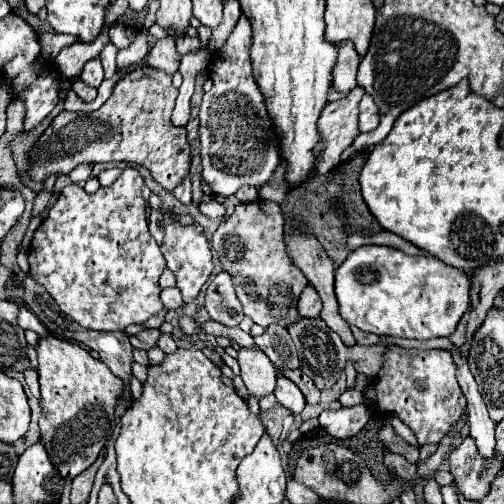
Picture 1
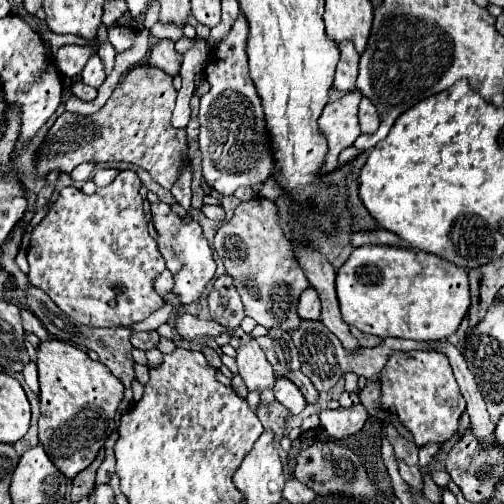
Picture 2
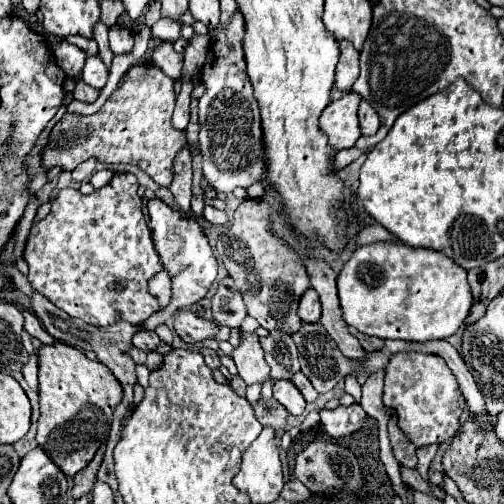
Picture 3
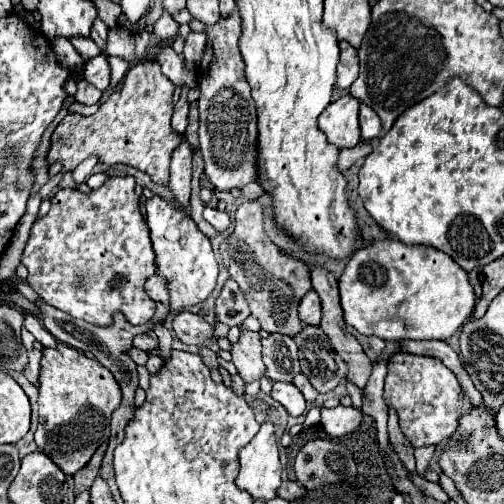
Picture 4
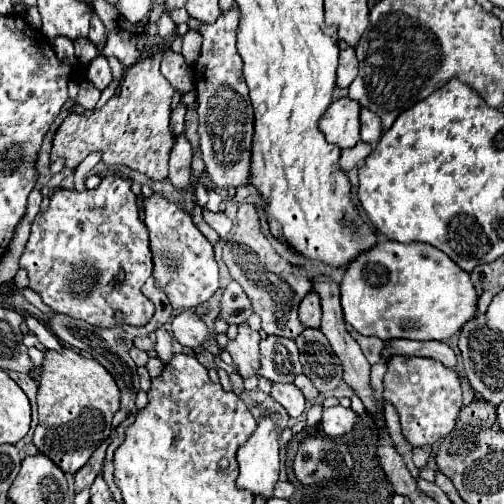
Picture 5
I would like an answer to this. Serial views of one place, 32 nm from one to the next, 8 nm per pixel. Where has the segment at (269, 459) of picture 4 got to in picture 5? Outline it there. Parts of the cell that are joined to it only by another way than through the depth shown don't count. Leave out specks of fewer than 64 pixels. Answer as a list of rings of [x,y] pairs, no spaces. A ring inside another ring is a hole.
[[[270,418],[258,422],[258,430],[238,450],[240,476],[236,484],[250,490],[254,496],[272,498],[280,476],[278,460],[278,434]]]

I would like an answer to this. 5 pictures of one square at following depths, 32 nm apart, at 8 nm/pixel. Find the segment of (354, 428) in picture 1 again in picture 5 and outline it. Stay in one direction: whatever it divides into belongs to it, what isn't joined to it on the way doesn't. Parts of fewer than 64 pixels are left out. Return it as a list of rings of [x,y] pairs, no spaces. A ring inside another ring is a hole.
[[[344,406],[324,408],[322,412],[322,428],[332,438],[348,434],[358,424],[358,420],[360,416],[352,408],[344,408]]]

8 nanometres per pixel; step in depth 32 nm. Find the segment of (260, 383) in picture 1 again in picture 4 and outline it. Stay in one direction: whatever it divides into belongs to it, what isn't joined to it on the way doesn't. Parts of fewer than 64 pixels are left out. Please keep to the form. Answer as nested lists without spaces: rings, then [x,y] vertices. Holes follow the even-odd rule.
[[[240,328],[238,344],[232,344],[232,362],[238,368],[238,374],[244,382],[254,382],[266,376],[266,366],[262,362],[262,348],[260,348],[260,334],[246,332]]]

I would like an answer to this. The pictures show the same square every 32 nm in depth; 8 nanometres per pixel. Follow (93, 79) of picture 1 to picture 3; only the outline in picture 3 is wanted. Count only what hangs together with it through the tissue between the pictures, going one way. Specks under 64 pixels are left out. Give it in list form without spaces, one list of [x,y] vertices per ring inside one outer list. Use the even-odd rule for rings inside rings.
[[[90,56],[86,60],[86,66],[82,70],[82,80],[92,86],[92,88],[102,88],[106,84],[108,78],[108,68],[104,66],[104,62],[100,60],[100,56]]]

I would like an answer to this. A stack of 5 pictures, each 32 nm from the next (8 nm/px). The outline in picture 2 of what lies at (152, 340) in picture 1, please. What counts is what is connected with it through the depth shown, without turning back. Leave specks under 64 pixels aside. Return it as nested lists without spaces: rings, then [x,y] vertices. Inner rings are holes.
[[[152,330],[152,332],[138,332],[138,334],[132,334],[130,342],[134,348],[140,348],[140,350],[150,350],[158,344],[158,332]]]

